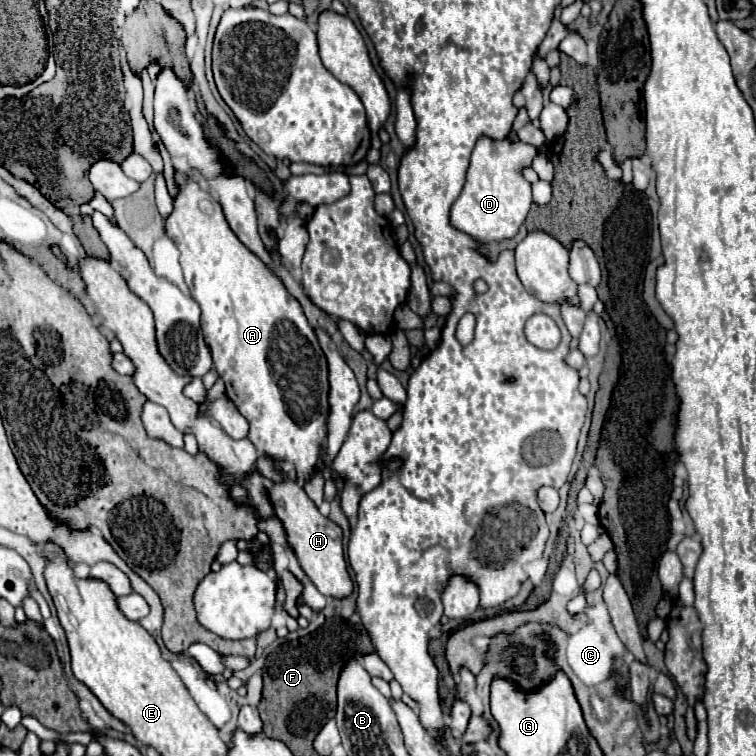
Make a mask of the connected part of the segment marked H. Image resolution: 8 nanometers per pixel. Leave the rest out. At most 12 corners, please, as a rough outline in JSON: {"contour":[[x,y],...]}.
{"contour":[[293,480],[269,490],[303,572],[351,596],[343,532]]}

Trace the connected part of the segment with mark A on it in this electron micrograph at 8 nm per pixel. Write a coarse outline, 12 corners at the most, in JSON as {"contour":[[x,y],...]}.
{"contour":[[177,172],[167,236],[249,440],[311,480],[327,360],[297,300]]}

